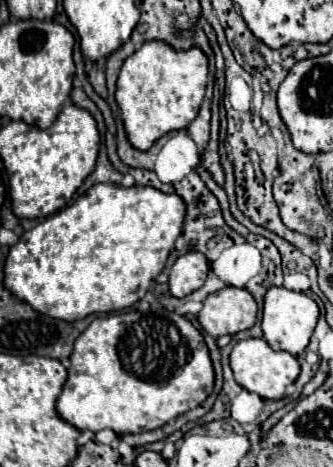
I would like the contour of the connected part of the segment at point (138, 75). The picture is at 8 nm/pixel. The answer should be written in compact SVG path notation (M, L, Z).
M145 42L129 56L117 78L115 100L123 114L125 134L133 148L147 152L167 132L187 128L199 114L207 84L207 56L199 48L175 52L165 42Z

